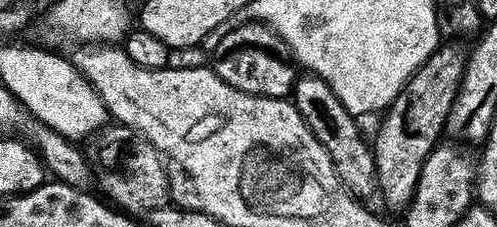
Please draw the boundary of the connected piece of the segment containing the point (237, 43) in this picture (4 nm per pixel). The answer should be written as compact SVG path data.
M245 22L242 28L232 28L230 27L228 29L230 32L214 48L211 48L213 73L223 78L223 82L235 86L235 90L243 90L247 94L267 98L286 99L292 93L295 83L294 65L288 59L285 61L283 57L276 56L271 49L257 44L256 23Z

